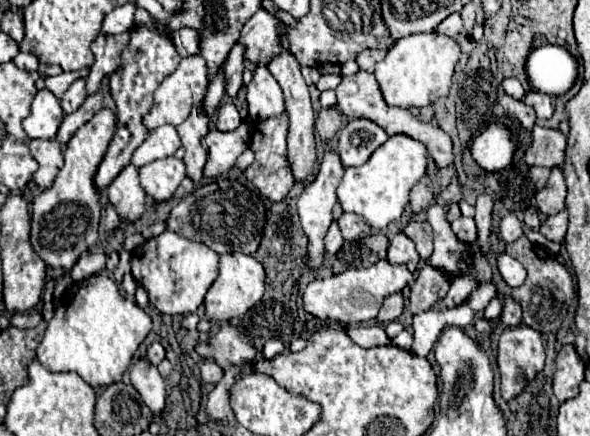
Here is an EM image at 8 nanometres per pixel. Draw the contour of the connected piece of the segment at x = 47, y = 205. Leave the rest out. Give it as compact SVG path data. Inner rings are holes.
M108 107L100 109L88 123L84 123L68 141L64 167L54 179L52 187L42 191L32 201L32 231L30 241L36 253L54 269L72 269L76 259L98 241L100 223L100 193L94 189L94 169L102 161L116 131L116 113ZM78 205L78 207L70 207Z

